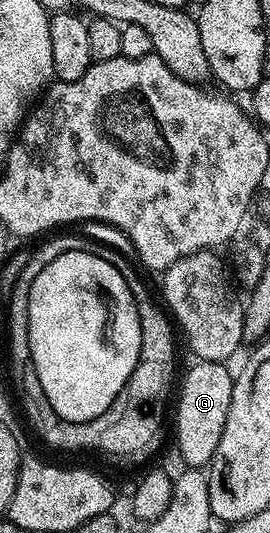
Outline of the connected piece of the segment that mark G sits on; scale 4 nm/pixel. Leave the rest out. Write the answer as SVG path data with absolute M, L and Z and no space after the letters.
M198 360L187 370L183 380L181 377L180 387L176 392L178 413L174 416L174 432L178 435L178 452L182 455L183 465L192 468L209 465L216 454L216 446L220 446L220 434L224 434L224 422L228 418L228 406L232 402L232 390L234 389L234 376L226 367L225 363L217 360Z

